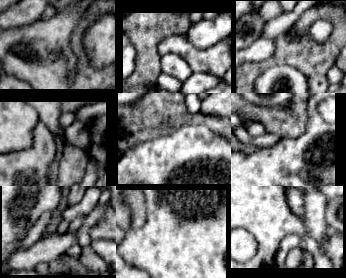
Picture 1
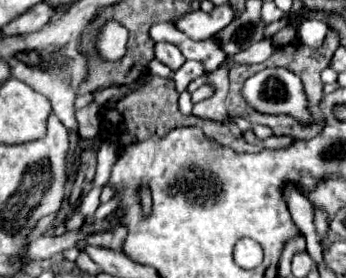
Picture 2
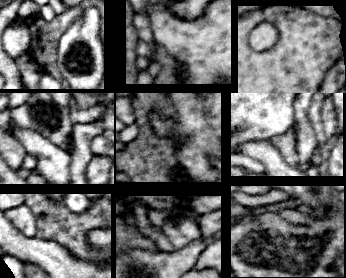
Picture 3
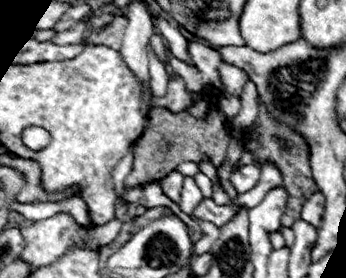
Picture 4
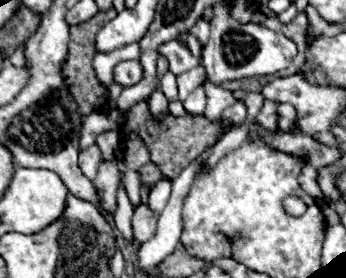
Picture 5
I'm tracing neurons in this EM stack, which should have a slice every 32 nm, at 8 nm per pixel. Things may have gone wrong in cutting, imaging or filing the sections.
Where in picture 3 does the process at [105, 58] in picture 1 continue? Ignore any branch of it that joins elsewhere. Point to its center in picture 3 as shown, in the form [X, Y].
[103, 238]

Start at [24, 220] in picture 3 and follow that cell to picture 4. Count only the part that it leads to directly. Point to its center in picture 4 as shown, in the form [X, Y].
[311, 213]

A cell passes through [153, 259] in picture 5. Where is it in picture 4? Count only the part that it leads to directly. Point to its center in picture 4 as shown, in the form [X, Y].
[135, 37]

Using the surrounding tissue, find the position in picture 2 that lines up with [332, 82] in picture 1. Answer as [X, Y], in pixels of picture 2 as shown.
[325, 84]

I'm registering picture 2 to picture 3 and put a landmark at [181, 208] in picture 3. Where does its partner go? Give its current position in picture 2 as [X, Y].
[113, 130]

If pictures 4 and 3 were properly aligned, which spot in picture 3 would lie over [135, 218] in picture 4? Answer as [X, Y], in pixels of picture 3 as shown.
[138, 52]

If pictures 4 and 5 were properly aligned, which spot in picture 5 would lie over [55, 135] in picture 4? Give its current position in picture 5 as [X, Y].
[275, 199]

